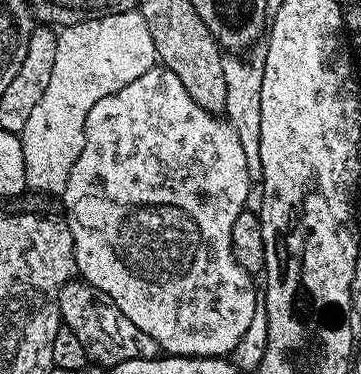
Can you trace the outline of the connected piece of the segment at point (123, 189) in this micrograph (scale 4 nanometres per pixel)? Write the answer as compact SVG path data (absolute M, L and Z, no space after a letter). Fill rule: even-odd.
M154 67L150 71L146 71L146 75L138 75L138 79L134 79L134 83L126 83L126 87L122 87L122 91L114 91L114 95L106 95L106 99L98 99L98 103L94 103L94 107L90 107L90 115L86 119L86 127L84 128L84 146L82 147L82 155L78 155L78 163L74 163L74 167L70 171L70 179L66 179L66 191L62 194L63 208L78 209L78 207L84 207L84 203L88 203L88 207L92 207L92 211L114 211L114 215L142 215L142 243L144 243L144 249L142 249L142 259L148 263L148 275L144 275L144 279L148 277L148 281L144 281L144 289L142 295L148 297L146 303L132 303L132 309L128 309L130 313L130 321L134 323L138 330L145 332L146 335L152 337L157 346L165 354L175 355L177 357L223 357L227 358L234 351L234 347L238 347L238 339L242 339L242 335L246 335L246 327L250 327L250 319L254 319L254 307L258 303L258 289L252 286L252 277L246 270L240 266L240 261L236 258L236 253L232 250L232 232L236 229L236 220L240 217L240 212L244 209L244 204L248 201L248 178L250 178L250 172L247 167L246 155L243 153L243 144L239 142L238 131L231 124L228 119L223 116L217 115L215 112L206 110L200 106L196 100L188 94L186 87L182 87L182 79L178 79L178 75L174 75L172 69L165 69L163 67Z

